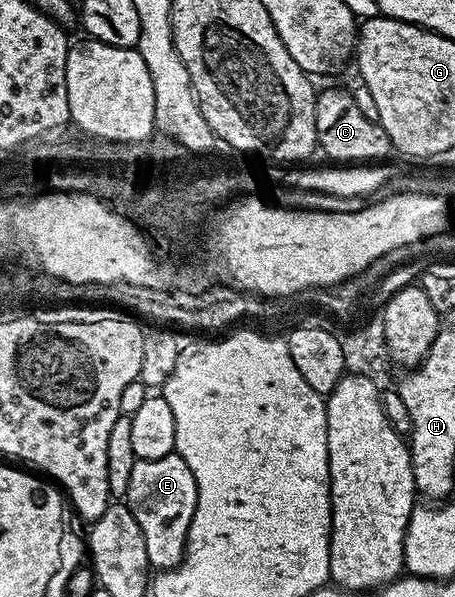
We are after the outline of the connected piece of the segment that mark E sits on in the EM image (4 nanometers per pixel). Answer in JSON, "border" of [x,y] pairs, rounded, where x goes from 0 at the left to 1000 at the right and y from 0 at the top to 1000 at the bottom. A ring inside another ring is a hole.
{"border":[[[382,755],[356,769],[303,769],[286,789],[277,844],[319,898],[327,948],[343,956],[380,953],[404,933],[431,848],[426,796],[393,759]]]}

